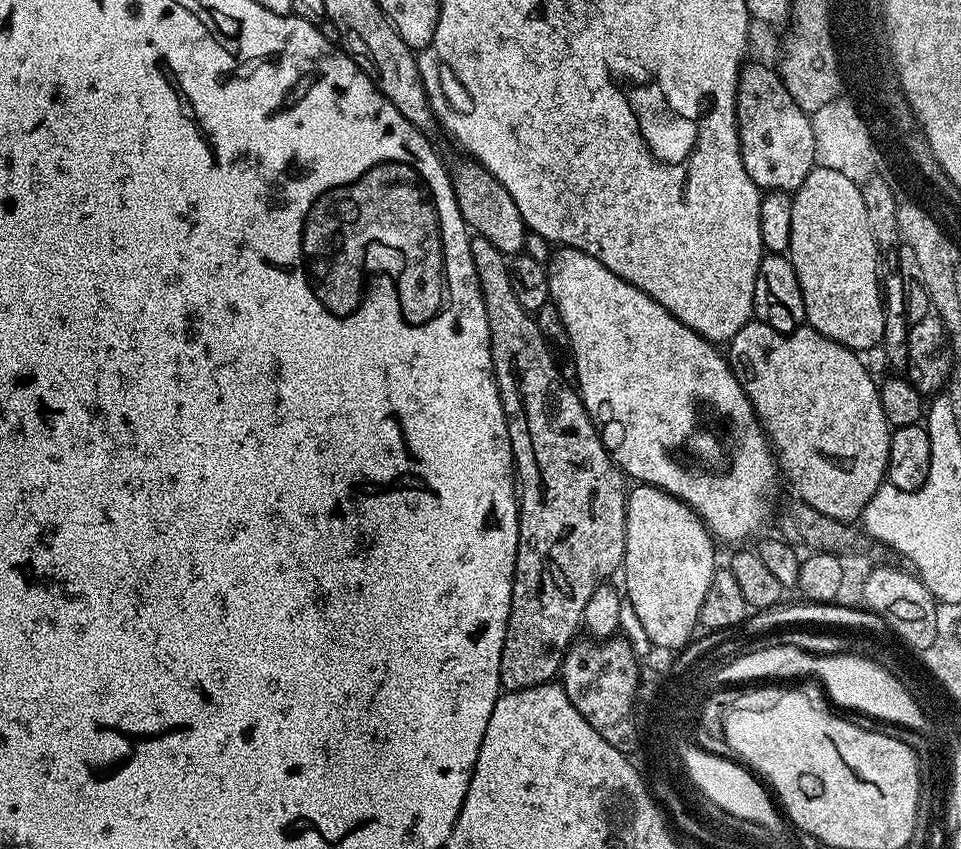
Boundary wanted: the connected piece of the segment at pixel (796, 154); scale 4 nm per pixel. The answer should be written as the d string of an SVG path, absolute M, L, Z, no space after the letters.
M745 63L740 70L740 81L736 91L736 128L740 132L742 166L756 187L769 192L794 193L806 182L806 174L817 167L814 154L814 130L808 115L790 98L786 86L780 81L779 71L764 64Z

